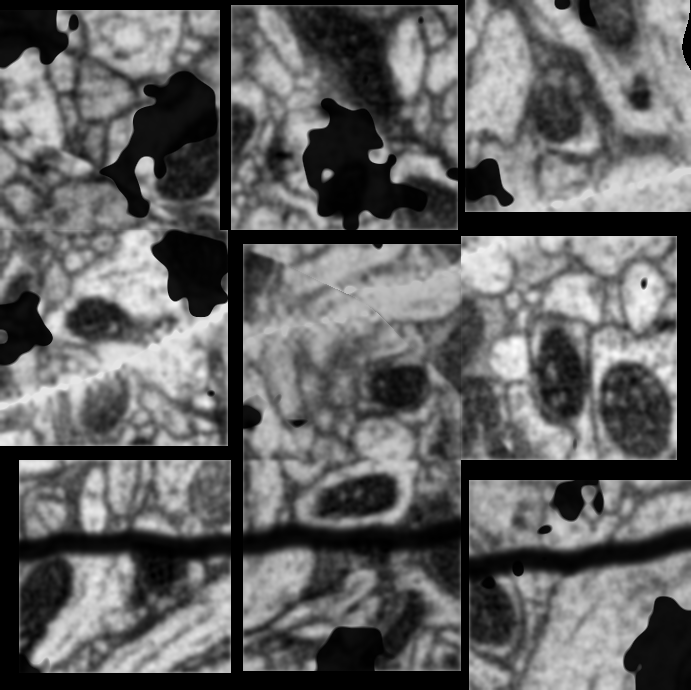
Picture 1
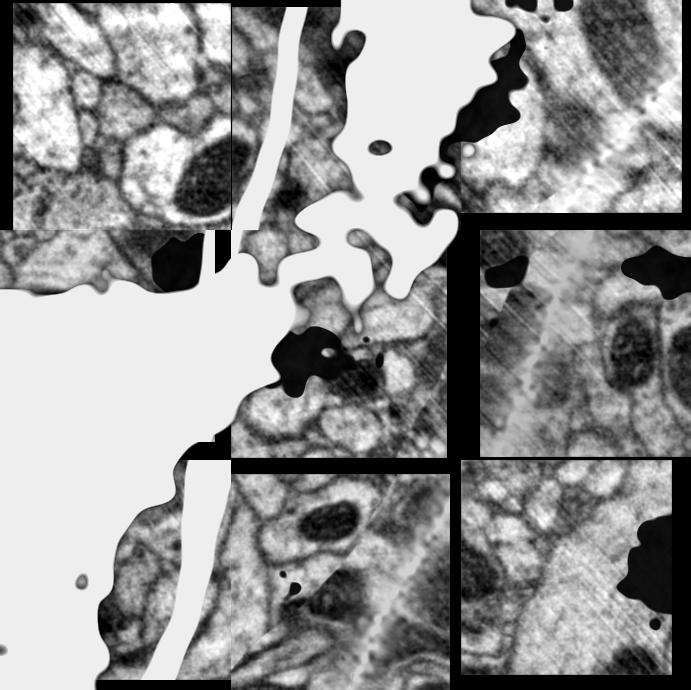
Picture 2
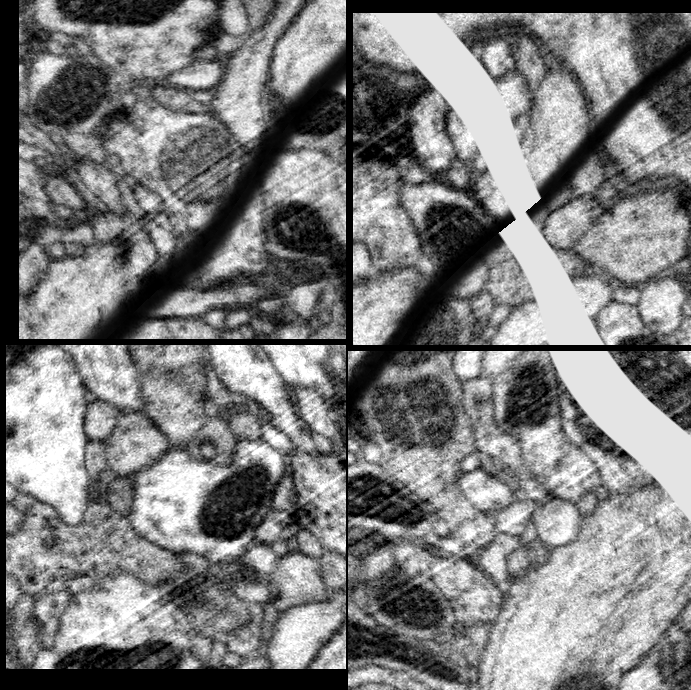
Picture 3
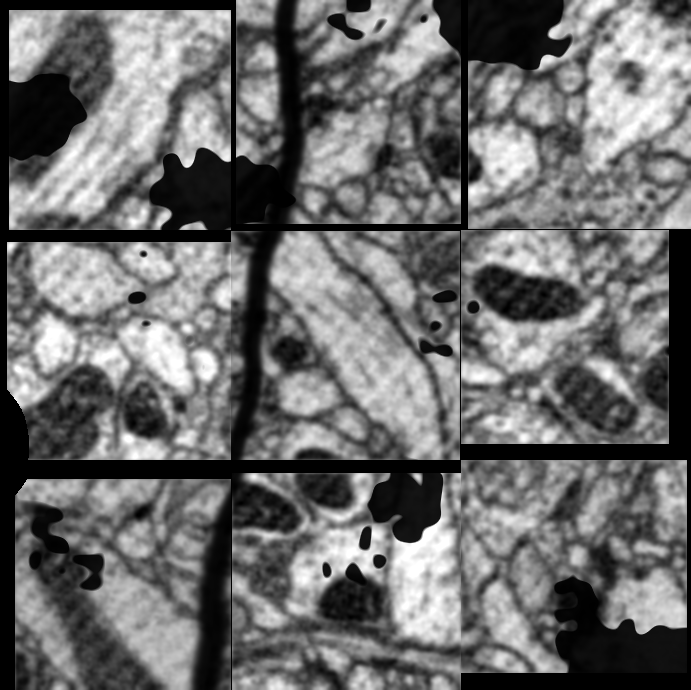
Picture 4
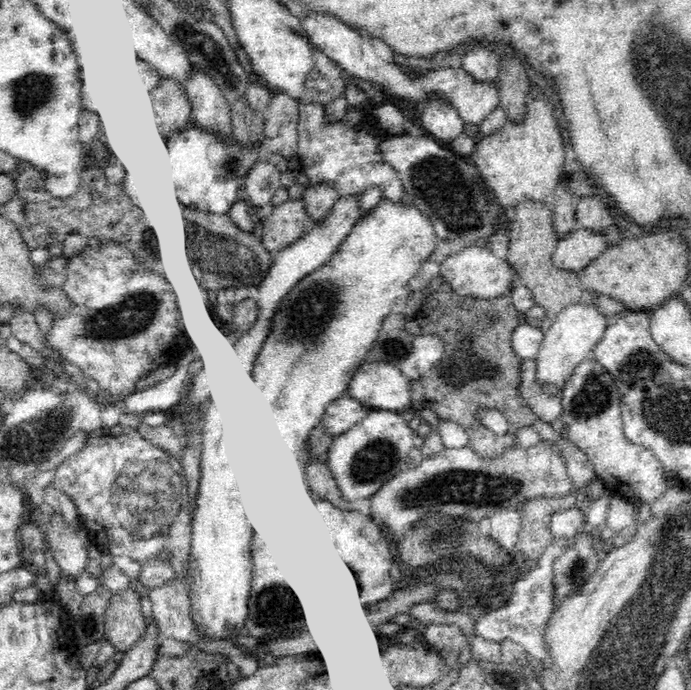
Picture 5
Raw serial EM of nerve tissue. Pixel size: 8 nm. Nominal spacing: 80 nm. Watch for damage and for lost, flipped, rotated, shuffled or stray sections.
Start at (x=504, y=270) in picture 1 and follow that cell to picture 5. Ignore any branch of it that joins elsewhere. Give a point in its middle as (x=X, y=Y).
(x=475, y=272)

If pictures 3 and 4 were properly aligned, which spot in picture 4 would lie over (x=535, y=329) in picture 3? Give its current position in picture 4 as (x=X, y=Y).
(x=144, y=335)

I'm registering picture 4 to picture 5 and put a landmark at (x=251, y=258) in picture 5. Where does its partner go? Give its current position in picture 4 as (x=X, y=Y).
(x=418, y=256)

